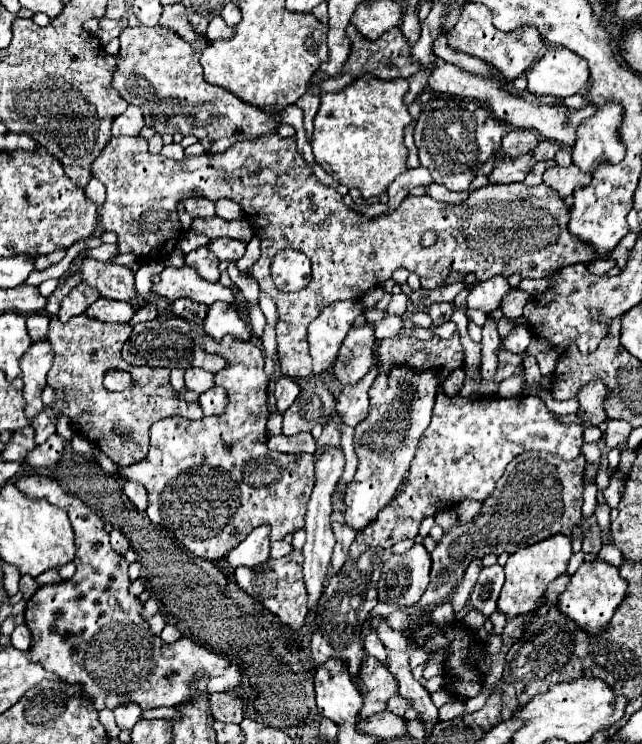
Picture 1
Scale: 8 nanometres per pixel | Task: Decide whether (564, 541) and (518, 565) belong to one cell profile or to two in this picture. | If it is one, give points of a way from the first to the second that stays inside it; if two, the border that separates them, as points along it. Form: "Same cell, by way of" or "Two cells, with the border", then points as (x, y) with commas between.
Same cell, by way of (545, 559)

